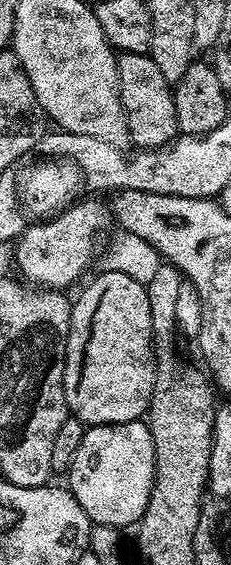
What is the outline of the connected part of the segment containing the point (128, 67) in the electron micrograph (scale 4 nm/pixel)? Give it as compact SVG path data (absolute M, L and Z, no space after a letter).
M121 52L117 58L117 77L130 141L141 150L172 144L179 135L173 88L151 56L145 52Z

